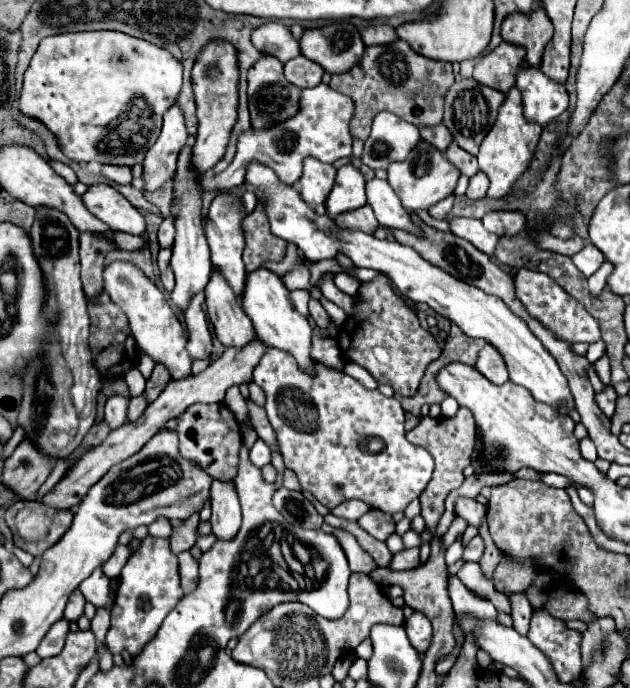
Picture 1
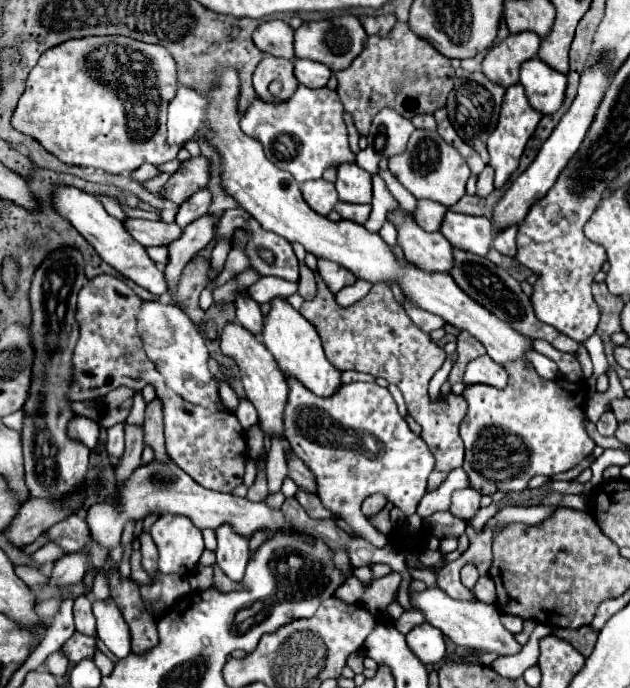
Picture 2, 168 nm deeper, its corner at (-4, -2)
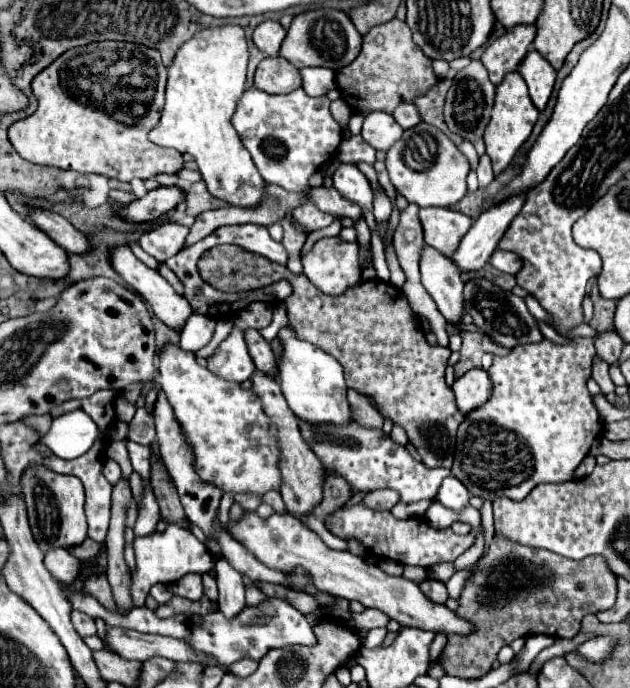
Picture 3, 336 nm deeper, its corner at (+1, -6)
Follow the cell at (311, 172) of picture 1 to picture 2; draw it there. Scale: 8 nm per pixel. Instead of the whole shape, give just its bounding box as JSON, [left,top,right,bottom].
[302,180,338,216]

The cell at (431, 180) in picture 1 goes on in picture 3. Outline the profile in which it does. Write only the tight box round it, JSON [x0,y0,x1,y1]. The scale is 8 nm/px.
[385,122,469,208]

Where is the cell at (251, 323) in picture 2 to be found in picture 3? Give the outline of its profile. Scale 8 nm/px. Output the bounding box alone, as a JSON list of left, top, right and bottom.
[243,328,275,376]

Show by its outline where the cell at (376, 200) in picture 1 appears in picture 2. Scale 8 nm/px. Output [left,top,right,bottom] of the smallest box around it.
[388,208,452,272]

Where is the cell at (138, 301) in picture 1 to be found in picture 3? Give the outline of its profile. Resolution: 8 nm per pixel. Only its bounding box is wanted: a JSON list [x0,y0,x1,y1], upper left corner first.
[159,344,281,494]

